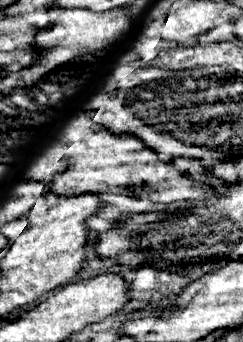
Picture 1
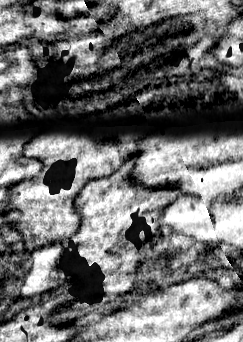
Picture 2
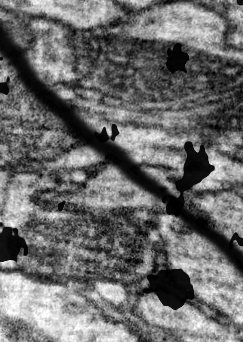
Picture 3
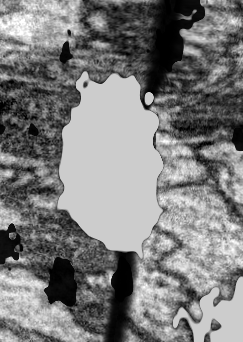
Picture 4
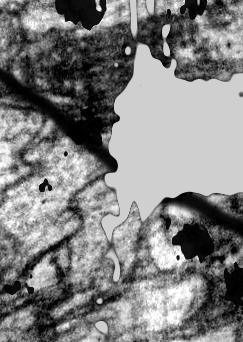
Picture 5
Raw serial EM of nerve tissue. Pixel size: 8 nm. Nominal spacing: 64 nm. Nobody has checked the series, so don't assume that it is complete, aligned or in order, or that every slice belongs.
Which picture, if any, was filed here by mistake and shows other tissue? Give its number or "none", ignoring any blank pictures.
none

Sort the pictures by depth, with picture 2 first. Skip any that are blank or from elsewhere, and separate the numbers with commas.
2, 5, 4, 1, 3

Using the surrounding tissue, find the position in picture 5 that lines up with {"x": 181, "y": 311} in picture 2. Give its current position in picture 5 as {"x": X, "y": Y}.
{"x": 181, "y": 300}

